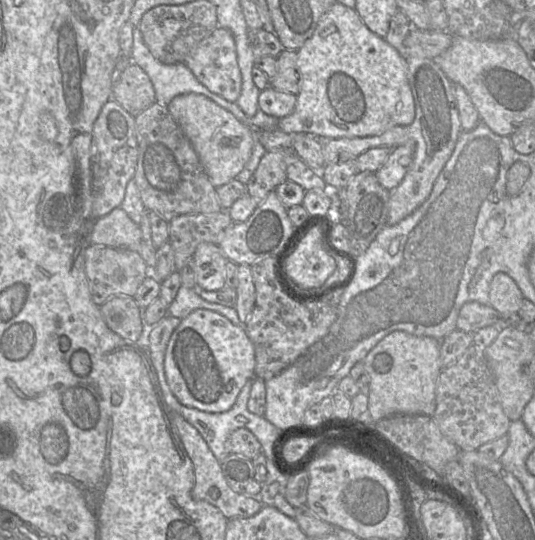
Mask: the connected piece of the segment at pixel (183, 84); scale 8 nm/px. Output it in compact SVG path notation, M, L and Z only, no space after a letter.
M138 28L133 29L133 46L130 56L130 62L140 66L151 79L155 90L156 103L167 107L171 100L176 96L188 93L202 94L216 102L224 109L231 112L240 121L251 125L251 123L249 122L250 117L236 104L236 102L228 101L222 96L211 92L195 77L192 71L190 71L190 69L184 63L165 64L159 61L151 53L148 46L144 43L142 35L139 32Z

